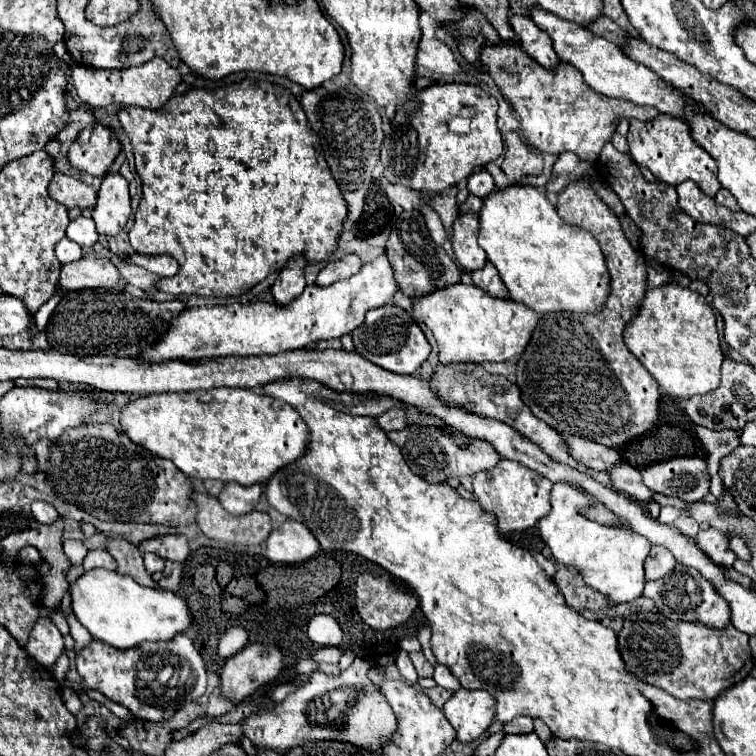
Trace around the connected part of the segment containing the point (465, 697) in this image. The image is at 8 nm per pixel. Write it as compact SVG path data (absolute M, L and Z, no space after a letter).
M458 689L446 703L444 713L456 729L456 739L472 743L488 731L496 717L496 701L490 693Z

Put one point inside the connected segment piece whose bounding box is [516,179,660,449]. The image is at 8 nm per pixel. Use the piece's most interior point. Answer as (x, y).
(576, 374)

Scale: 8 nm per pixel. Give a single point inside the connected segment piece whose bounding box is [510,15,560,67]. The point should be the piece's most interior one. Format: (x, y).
(536, 43)

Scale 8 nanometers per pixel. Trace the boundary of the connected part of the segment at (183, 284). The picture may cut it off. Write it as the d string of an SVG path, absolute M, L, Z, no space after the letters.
M246 78L240 83L230 83L218 87L214 91L208 89L190 89L184 95L174 95L164 107L150 111L140 107L124 107L118 111L118 119L122 129L132 141L132 153L136 161L136 173L142 181L142 201L134 215L134 225L128 231L130 245L142 255L172 255L178 261L179 271L171 278L158 280L156 287L159 291L173 296L198 295L198 297L240 297L250 291L256 283L264 281L270 273L278 273L292 255L304 253L312 263L324 261L338 245L340 225L348 213L344 205L344 197L340 197L340 189L330 175L330 169L324 161L320 141L312 129L308 129L308 119L298 103L298 99L284 87L268 83L268 81L252 81Z

